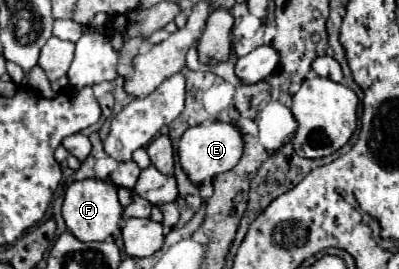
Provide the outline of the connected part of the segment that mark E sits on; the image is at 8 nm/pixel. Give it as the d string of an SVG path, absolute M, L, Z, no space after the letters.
M205 121L183 133L177 153L179 153L179 163L185 169L185 173L189 175L189 179L195 183L203 183L223 171L233 169L239 163L239 159L243 155L243 137L235 123Z

